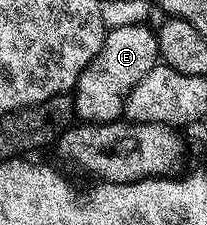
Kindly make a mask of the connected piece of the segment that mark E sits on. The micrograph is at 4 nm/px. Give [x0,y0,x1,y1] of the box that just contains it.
[75,25,158,124]

